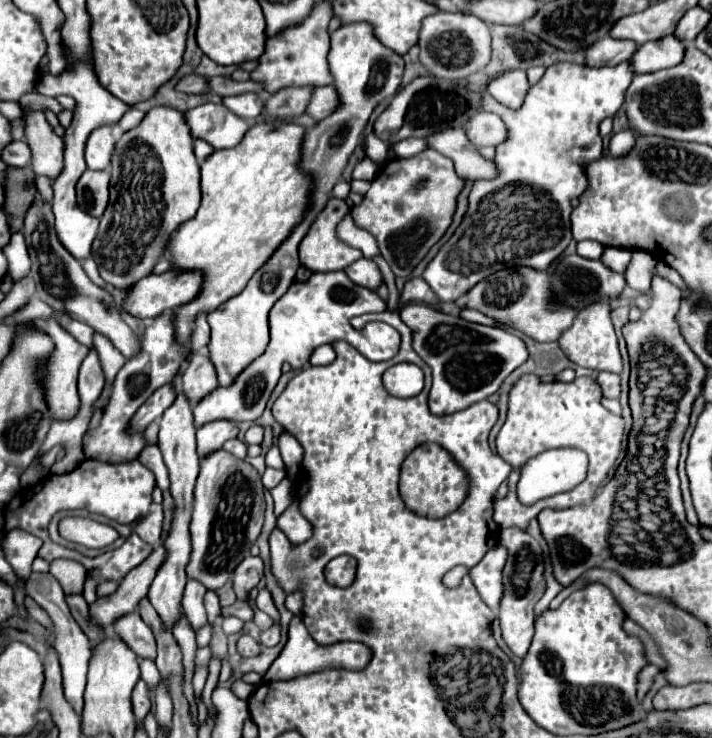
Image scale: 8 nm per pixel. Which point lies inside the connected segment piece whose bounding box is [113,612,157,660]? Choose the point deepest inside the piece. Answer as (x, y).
(134, 631)

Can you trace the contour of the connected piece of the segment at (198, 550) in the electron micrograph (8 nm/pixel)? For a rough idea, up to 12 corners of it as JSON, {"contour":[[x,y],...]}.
{"contour":[[223,448],[199,462],[187,576],[231,580],[261,532],[261,476]]}

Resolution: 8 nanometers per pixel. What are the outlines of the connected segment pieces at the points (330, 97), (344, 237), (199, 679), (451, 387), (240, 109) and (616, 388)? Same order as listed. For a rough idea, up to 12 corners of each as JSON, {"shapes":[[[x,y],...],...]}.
{"shapes":[[[331,86],[313,88],[309,108],[313,120],[323,120],[337,108]],[[343,216],[337,238],[365,258],[379,254],[377,240],[353,218]],[[199,666],[193,676],[193,700],[199,702],[207,680],[207,668]],[[425,304],[401,320],[433,370],[429,408],[491,396],[529,358],[519,336]],[[257,92],[223,98],[243,118],[257,118],[263,98]],[[601,372],[601,384],[605,398],[619,398],[621,380],[617,374]]]}

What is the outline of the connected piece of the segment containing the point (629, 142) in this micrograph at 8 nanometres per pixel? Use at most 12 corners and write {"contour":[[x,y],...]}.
{"contour":[[631,130],[611,136],[607,154],[627,156],[635,144]]}

